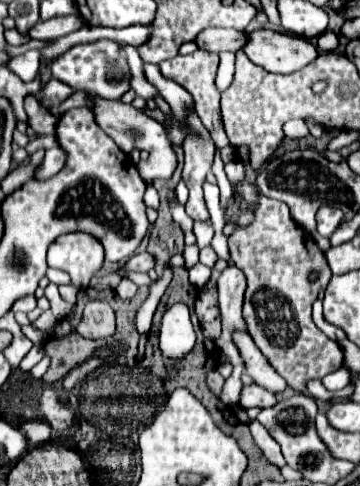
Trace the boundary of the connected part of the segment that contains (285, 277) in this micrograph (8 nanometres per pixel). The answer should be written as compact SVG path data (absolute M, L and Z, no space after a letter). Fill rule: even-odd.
M242 182L242 208L256 202L256 218L248 228L238 228L230 238L232 262L246 276L246 300L244 300L244 320L248 322L248 332L266 356L268 364L288 382L296 392L306 390L306 382L312 378L324 378L326 374L338 370L344 364L342 348L330 340L312 322L312 304L318 292L324 290L332 278L326 254L316 246L310 232L292 220L286 204L280 200L266 200L248 182ZM316 270L320 276L316 282L308 280L308 274Z

